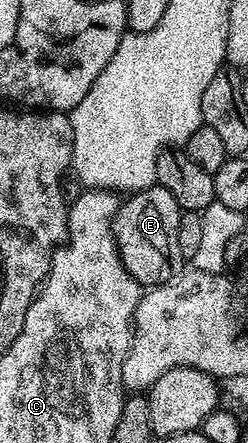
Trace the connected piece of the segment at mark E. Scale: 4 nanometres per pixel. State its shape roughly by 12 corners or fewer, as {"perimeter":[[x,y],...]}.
{"perimeter":[[133,192],[113,217],[124,269],[146,289],[184,270],[179,196]]}

